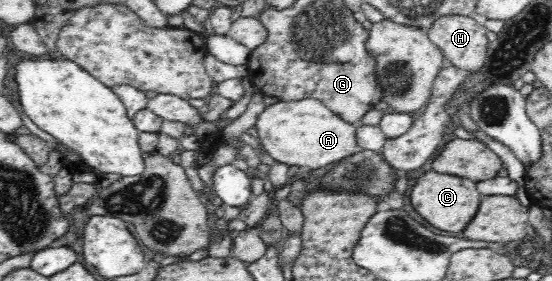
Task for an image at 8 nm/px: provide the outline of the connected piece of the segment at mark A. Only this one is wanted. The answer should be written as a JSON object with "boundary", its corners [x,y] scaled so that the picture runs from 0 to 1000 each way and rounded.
{"boundary":[[[569,349],[534,363],[504,359],[464,420],[464,470],[478,534],[498,569],[522,591],[572,605],[647,548],[647,448],[603,406],[589,370]]]}

